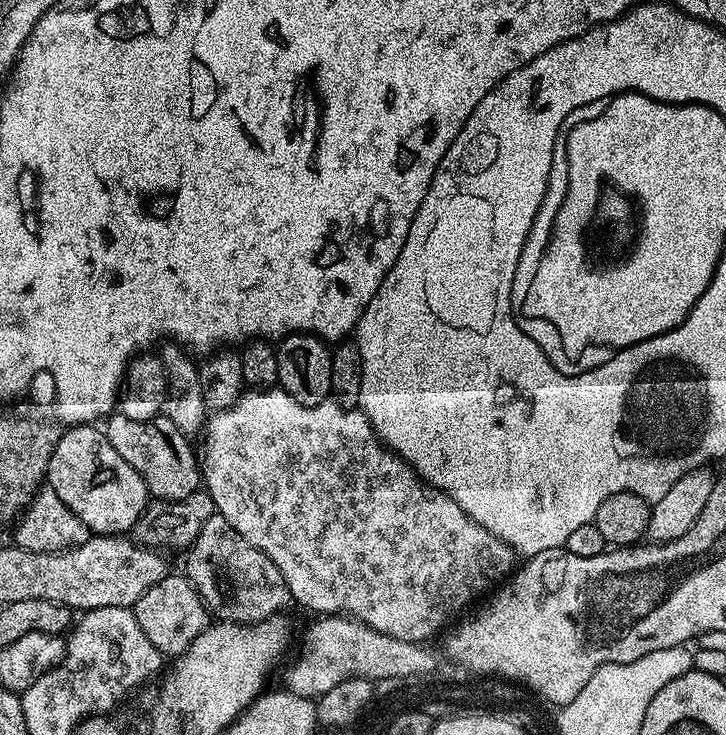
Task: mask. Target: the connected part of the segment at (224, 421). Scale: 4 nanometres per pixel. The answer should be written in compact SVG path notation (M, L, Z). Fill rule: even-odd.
M279 386L248 390L237 398L232 407L213 411L207 417L202 429L203 440L202 484L210 494L218 515L226 518L226 522L234 526L239 536L246 538L250 546L262 550L262 554L266 554L266 558L270 558L270 562L274 562L274 566L282 570L282 578L286 578L286 586L293 601L316 612L312 614L347 614L353 620L361 620L366 626L390 638L411 644L424 644L431 636L438 635L440 631L443 633L461 614L467 613L473 607L472 600L479 601L485 594L503 584L517 567L518 556L510 545L503 544L497 536L478 526L478 522L470 519L466 510L462 510L462 506L454 502L454 498L425 484L424 479L402 457L389 452L380 443L366 414L359 407L345 407L332 398L313 408L302 406L294 402L294 398L290 398L290 394L286 394Z

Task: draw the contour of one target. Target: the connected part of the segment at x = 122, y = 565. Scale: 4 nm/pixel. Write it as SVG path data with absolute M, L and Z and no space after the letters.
M92 534L86 543L71 547L63 552L34 553L17 546L10 546L4 552L4 597L3 603L26 602L27 600L45 600L61 604L81 613L89 612L104 606L132 608L162 578L170 574L170 568L157 549L144 548L127 535L102 536Z

